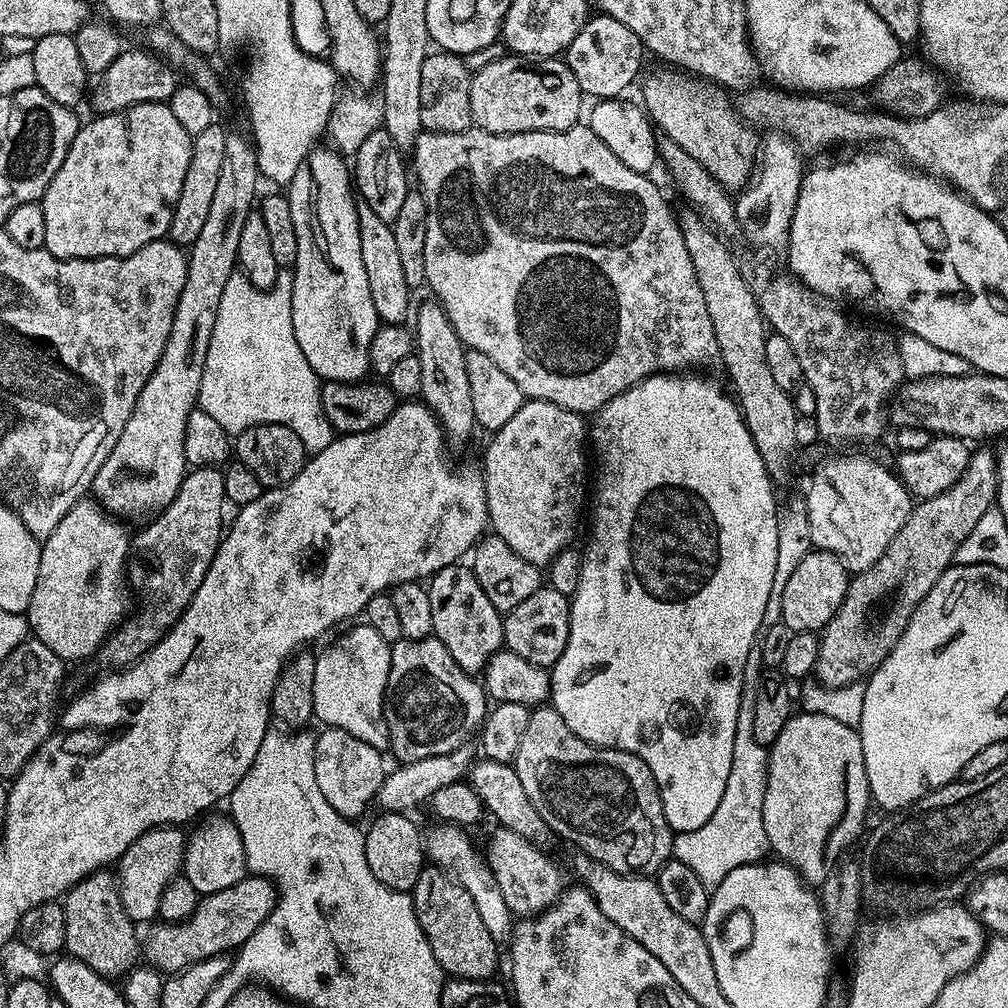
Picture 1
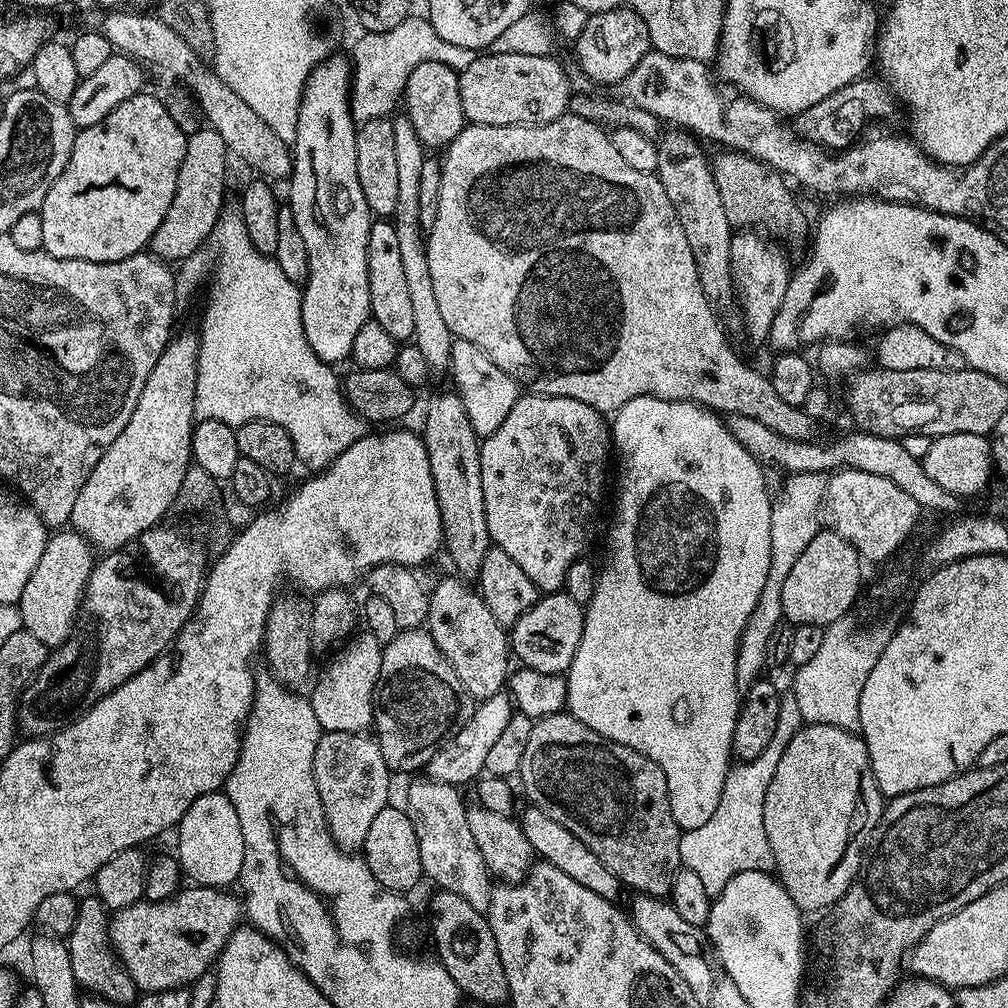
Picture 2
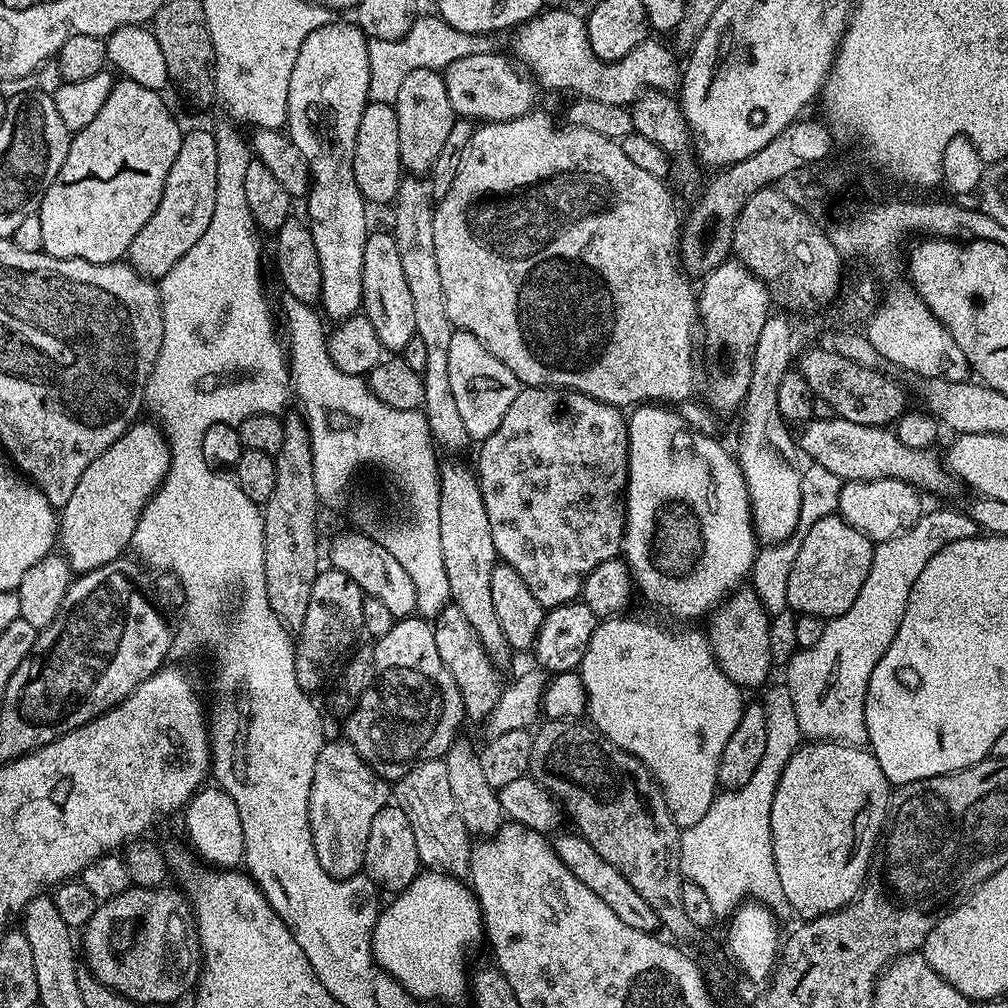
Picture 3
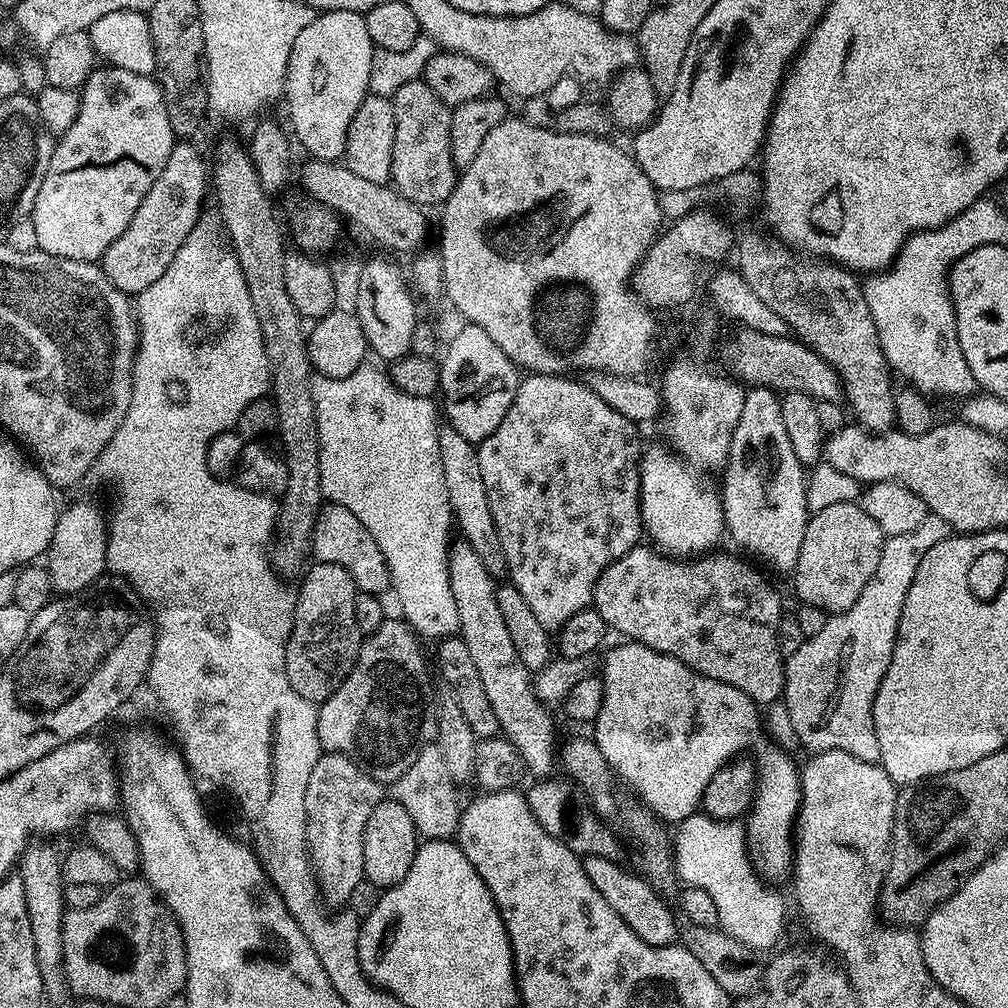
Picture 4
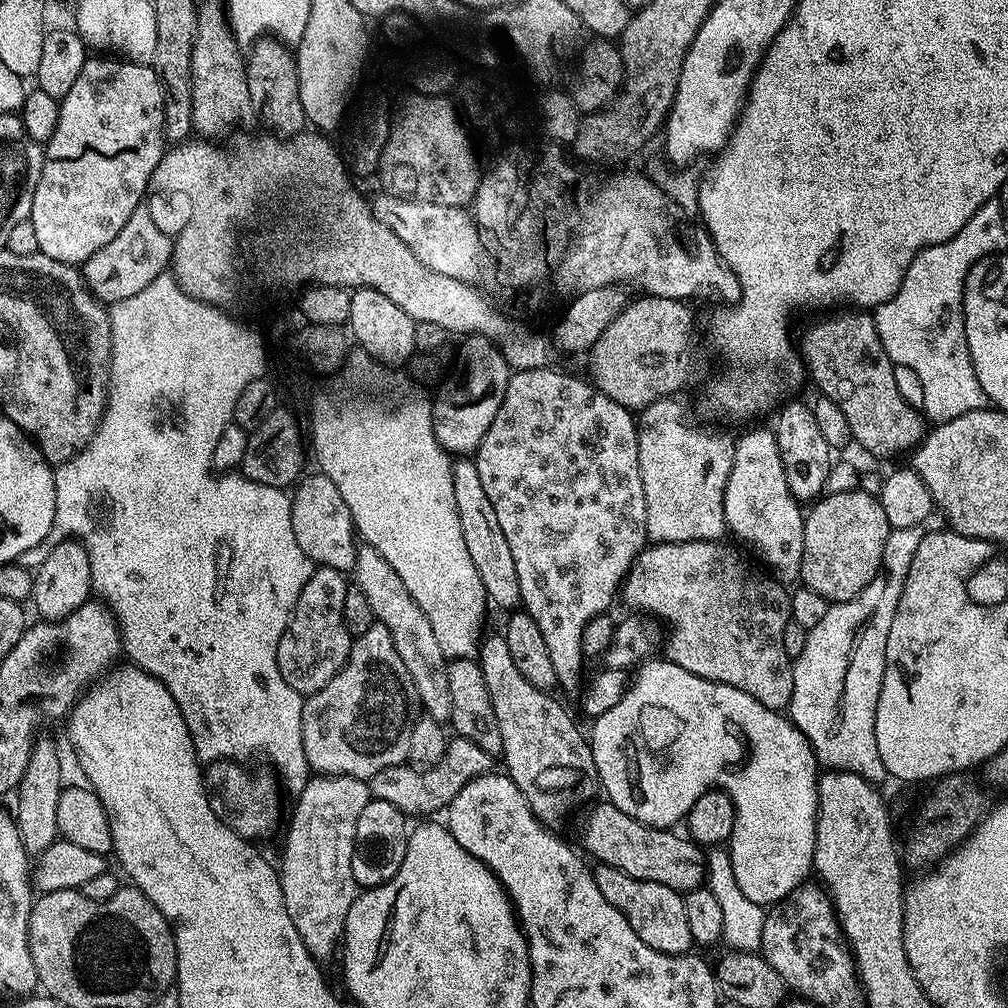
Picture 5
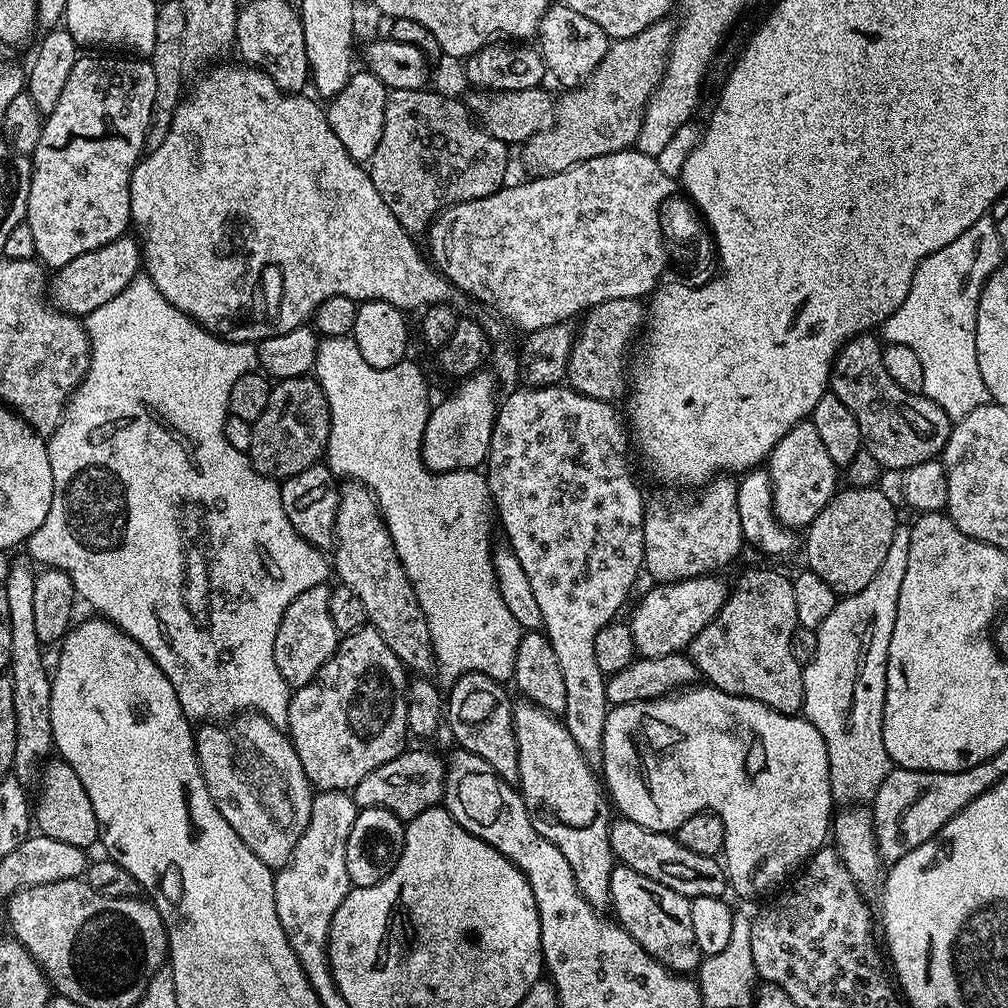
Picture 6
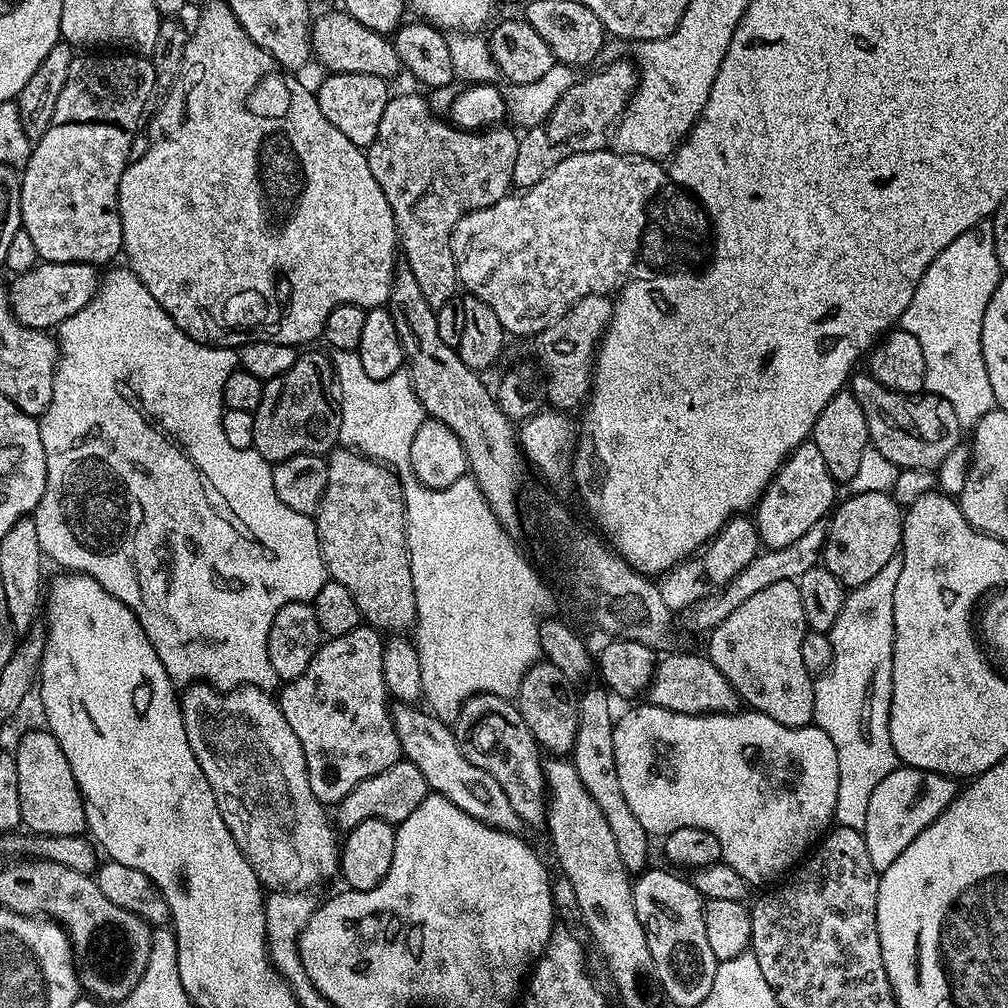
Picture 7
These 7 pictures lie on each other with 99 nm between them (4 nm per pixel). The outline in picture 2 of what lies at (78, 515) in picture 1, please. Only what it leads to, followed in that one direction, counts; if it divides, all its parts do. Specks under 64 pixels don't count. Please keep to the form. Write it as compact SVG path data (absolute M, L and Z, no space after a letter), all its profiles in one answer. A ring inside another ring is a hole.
M75 530L53 531L42 550L42 558L38 558L38 566L34 566L34 574L26 581L26 590L22 590L18 607L23 631L34 634L50 650L65 644L77 623L93 567L94 549L86 537Z

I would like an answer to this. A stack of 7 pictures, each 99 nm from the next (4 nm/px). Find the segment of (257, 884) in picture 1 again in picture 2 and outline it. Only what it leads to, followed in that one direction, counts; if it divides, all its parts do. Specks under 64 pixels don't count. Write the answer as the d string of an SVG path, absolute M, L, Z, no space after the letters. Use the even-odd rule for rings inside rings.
M188 886L162 902L143 899L137 904L111 913L108 933L112 939L112 948L124 964L130 978L134 978L141 993L165 992L171 988L192 986L196 979L199 981L209 975L210 969L220 959L220 951L226 946L234 930L242 924L241 897L231 896L230 893L231 891L222 888Z

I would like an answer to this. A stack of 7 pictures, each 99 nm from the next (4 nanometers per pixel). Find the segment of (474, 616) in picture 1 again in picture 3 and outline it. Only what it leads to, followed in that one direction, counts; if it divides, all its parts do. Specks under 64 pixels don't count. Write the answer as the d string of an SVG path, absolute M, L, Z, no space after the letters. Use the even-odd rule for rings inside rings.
M449 603L434 617L432 629L434 630L434 642L438 645L438 655L442 657L442 666L450 670L450 678L454 678L454 686L458 686L462 694L465 717L469 721L487 720L490 714L494 714L494 706L498 706L498 698L502 691L501 669L486 654L474 626L466 622L462 610L458 610L456 604Z

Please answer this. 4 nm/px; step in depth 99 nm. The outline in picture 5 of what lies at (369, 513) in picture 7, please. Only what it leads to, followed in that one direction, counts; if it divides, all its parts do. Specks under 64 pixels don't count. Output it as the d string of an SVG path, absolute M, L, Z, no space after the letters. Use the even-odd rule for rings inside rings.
M367 546L356 549L356 566L354 569L355 587L366 594L366 600L370 602L370 610L374 610L376 623L384 624L386 630L390 630L390 638L394 638L394 650L398 650L398 658L406 670L410 670L410 682L414 682L416 699L419 707L438 723L447 725L452 719L452 703L450 702L450 674L447 656L442 654L442 646L434 639L434 630L430 630L430 622L424 617L424 611L412 598L406 586L402 586L402 580L378 554L378 550Z

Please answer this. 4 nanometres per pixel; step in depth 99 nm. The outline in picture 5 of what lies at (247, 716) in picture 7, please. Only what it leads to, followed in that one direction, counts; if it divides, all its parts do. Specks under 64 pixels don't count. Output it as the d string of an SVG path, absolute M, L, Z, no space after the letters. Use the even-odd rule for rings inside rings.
M230 760L209 763L206 768L206 787L208 801L226 826L249 841L259 841L259 836L268 836L280 824L280 796L276 793L275 779L255 780L247 772L245 765Z

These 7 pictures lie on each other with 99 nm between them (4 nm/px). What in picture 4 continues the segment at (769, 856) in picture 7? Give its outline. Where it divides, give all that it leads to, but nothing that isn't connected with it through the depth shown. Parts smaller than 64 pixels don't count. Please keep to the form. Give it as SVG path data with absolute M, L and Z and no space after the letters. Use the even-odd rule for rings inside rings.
M620 642L602 660L604 705L594 721L594 739L602 758L611 766L619 783L627 788L661 821L679 822L700 808L706 782L727 764L737 759L762 737L762 716L756 701L734 686L706 678L682 662L650 650L645 644ZM771 742L760 744L756 748L756 798L750 809L750 815L746 820L746 835L750 855L754 861L756 873L765 882L776 882L789 875L792 870L792 858L794 855L794 825L796 814L800 810L800 774L798 764L791 760L789 753L783 748L777 748Z

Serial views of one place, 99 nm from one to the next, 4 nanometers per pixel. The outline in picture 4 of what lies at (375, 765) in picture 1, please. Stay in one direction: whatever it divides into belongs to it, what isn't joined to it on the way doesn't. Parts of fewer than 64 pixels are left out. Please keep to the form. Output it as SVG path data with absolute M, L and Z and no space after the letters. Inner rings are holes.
M337 752L321 755L310 774L310 786L306 786L308 858L325 905L347 905L344 903L364 880L362 834L370 810L385 799L386 792L380 788L383 788L381 781L370 778L354 761Z

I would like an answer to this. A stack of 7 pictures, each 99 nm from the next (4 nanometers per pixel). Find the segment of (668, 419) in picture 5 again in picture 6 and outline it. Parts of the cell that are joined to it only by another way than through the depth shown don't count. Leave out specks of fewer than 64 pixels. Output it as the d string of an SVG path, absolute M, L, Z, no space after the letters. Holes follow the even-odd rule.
M721 474L718 476L713 476L707 481L697 491L695 494L689 495L692 496L687 500L684 496L660 496L657 500L649 499L647 501L646 507L644 509L644 568L647 571L652 571L653 581L656 582L668 582L677 575L676 568L680 573L678 573L679 579L682 580L692 580L695 576L707 576L709 574L719 573L721 570L719 568L724 568L736 555L740 552L740 547L746 544L744 539L744 523L742 518L738 518L738 498L736 497L736 486L737 481L733 479L731 475Z

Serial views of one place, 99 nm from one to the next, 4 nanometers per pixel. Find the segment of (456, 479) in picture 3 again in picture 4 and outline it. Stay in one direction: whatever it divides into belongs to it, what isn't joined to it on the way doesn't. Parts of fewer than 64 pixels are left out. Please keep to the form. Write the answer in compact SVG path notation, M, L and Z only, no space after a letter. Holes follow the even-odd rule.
M463 538L453 539L448 550L448 573L450 574L450 590L454 590L454 602L458 602L459 637L466 642L467 648L478 669L478 678L482 678L482 687L486 690L486 698L494 710L500 723L500 732L505 740L509 740L524 759L525 769L533 772L533 777L548 778L553 775L552 767L558 764L558 740L556 744L556 724L552 721L549 705L543 704L536 696L536 685L533 673L522 666L522 658L518 658L518 650L514 650L514 642L506 630L506 621L502 619L502 610L498 610L496 597L497 581L486 570L482 558L478 558L478 550L470 546Z

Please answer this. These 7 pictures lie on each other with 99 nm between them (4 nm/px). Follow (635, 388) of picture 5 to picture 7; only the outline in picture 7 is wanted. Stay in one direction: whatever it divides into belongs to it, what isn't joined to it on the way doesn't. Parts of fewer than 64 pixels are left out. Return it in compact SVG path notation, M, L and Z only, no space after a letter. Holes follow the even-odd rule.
M611 295L583 296L562 318L535 337L534 344L540 351L539 367L546 377L546 400L553 409L579 409L585 403L592 383L594 353L612 317L614 300Z

